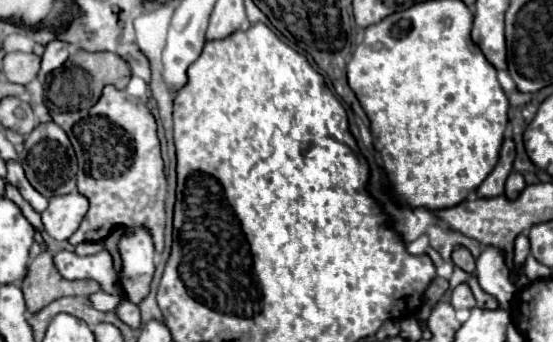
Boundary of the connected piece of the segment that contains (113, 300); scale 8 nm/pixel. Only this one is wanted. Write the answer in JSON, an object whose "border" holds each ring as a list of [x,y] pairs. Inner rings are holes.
{"border":[[[97,291],[97,293],[91,293],[89,295],[89,301],[95,309],[99,311],[113,311],[117,305],[119,305],[119,297],[115,295],[107,295],[103,291]]]}

